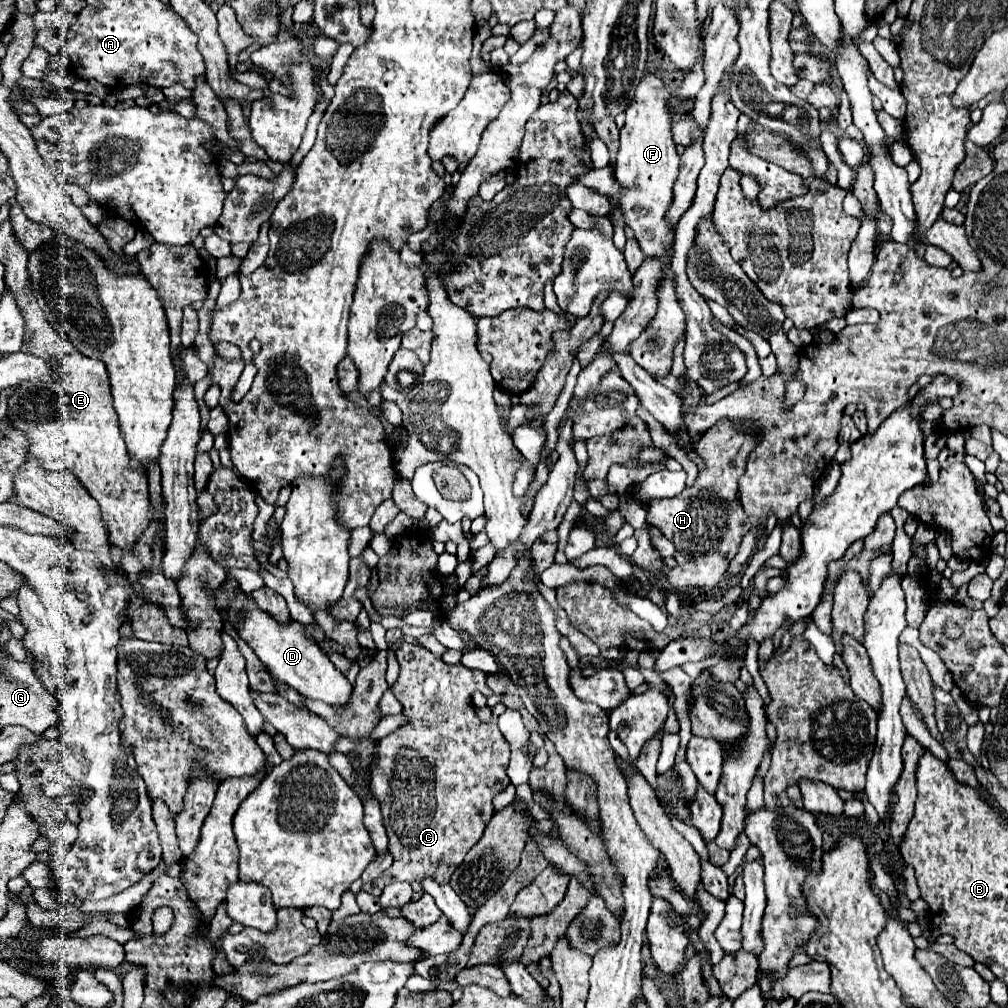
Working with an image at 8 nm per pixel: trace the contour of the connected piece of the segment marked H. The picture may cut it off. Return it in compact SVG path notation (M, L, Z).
M718 421L694 447L698 457L706 461L706 467L698 469L694 485L676 497L648 501L648 525L660 527L664 537L676 547L674 559L678 565L666 573L666 581L674 591L708 593L718 587L738 553L742 537L752 529L738 501L738 477L744 473L746 457L756 445L754 439L748 431L740 433L730 421Z

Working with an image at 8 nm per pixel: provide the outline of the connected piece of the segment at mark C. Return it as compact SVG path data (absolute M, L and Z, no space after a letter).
M402 643L396 649L396 659L400 663L400 677L392 685L394 697L402 703L404 715L410 723L396 729L392 735L378 741L378 763L374 763L370 791L378 797L386 835L390 839L390 853L394 857L392 867L374 881L374 887L384 887L394 881L422 881L426 875L434 877L440 885L450 881L454 869L464 861L470 847L482 837L488 821L492 819L492 799L508 785L506 765L508 765L508 743L502 737L496 721L506 710L503 704L492 708L493 715L488 723L482 723L472 705L472 693L488 689L486 673L476 669L466 669L462 665L448 665L440 657L434 657L428 649L412 643Z

